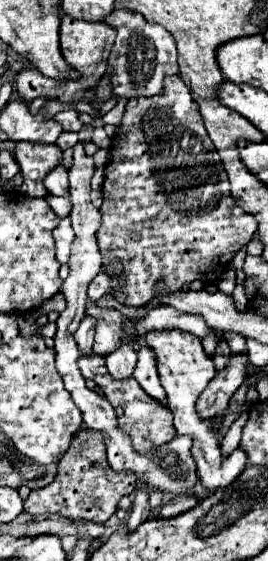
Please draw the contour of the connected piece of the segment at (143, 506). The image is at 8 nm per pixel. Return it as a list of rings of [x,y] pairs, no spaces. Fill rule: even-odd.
[[[139,488],[135,492],[135,498],[133,498],[133,506],[131,506],[131,512],[129,512],[129,518],[127,518],[127,528],[129,530],[135,530],[139,524],[143,524],[147,518],[149,518],[149,512],[151,512],[151,506],[149,506],[149,492],[145,488]]]

